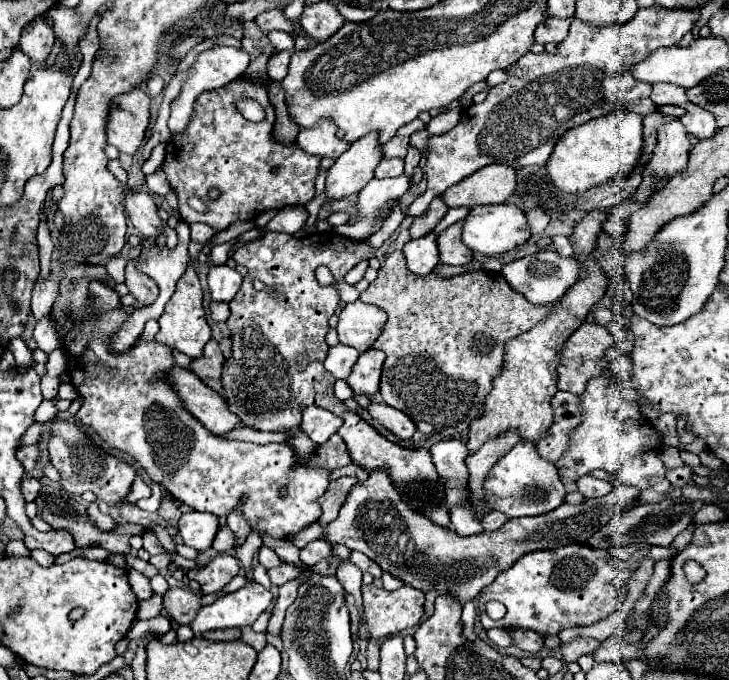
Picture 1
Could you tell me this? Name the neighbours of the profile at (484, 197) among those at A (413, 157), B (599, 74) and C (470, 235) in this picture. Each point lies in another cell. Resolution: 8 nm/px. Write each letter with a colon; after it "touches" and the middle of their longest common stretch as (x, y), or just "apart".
A: apart
B: touches (477, 171)
C: touches (487, 204)

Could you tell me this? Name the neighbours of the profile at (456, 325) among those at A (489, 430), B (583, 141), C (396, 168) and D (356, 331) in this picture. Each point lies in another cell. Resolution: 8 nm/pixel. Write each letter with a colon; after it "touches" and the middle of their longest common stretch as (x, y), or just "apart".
A: touches (504, 364)
B: apart
C: apart
D: touches (380, 309)

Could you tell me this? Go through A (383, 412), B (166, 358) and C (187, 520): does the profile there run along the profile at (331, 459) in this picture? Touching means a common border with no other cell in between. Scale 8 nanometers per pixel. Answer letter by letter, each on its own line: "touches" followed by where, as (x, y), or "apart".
A: apart
B: touches (312, 467)
C: apart

